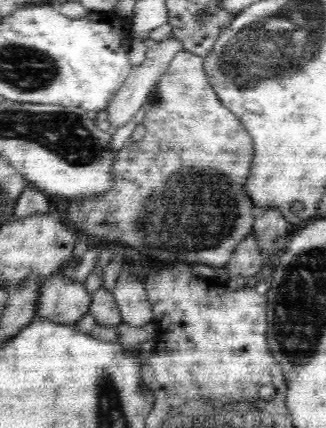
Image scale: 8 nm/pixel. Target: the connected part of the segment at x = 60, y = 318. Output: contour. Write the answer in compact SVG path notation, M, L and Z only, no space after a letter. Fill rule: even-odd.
M60 272L47 277L39 288L35 316L65 326L80 320L89 313L91 303L91 294L83 283L69 280Z

